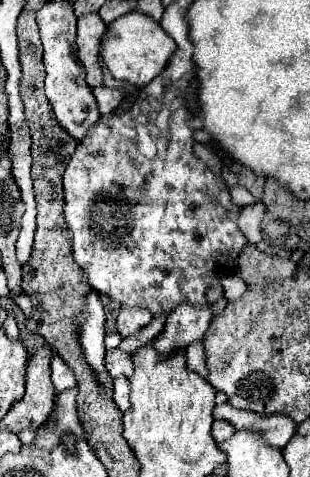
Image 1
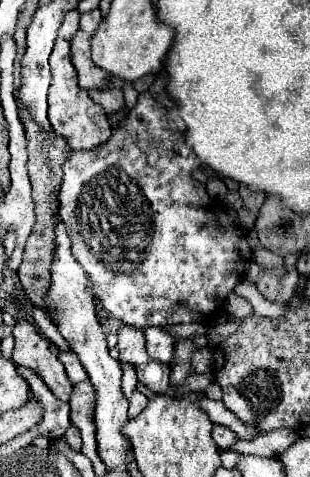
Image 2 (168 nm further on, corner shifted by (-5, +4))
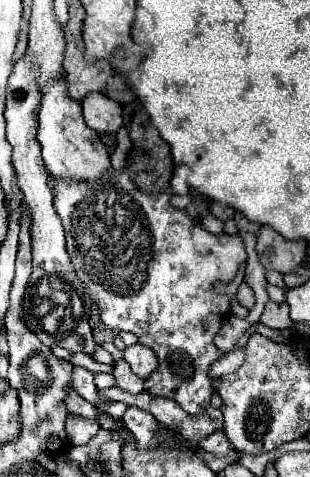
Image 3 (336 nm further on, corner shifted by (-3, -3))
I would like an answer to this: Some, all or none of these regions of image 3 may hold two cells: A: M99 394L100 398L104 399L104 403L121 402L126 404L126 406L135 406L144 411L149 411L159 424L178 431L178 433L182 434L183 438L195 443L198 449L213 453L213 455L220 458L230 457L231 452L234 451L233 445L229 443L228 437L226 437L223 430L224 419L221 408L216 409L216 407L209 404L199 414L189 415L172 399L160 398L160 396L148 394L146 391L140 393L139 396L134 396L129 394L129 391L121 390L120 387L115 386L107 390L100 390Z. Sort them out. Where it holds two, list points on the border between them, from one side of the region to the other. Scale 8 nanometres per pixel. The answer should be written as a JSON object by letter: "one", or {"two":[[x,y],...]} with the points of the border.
{"A":{"two":[[222,430],[215,430],[203,436],[195,444]]}}

